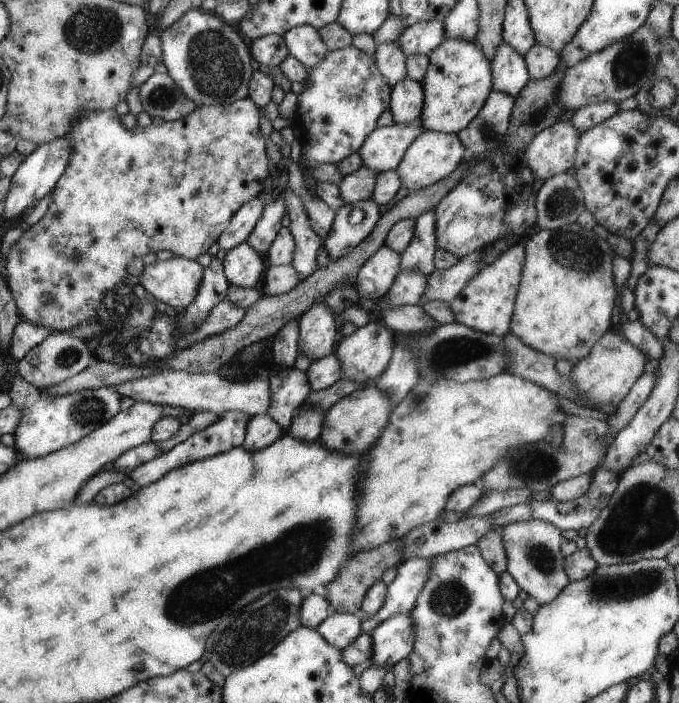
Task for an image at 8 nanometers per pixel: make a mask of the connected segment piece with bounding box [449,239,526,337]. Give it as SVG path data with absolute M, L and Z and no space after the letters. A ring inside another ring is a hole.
M522 239L502 253L491 265L478 271L458 296L449 302L450 310L455 314L455 322L489 335L503 337L510 333L511 318L525 260L525 243Z

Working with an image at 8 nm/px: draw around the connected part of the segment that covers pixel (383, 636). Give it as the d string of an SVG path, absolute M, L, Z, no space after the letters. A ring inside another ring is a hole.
M411 612L408 615L394 615L387 618L371 632L371 635L372 664L392 669L413 649L415 634Z

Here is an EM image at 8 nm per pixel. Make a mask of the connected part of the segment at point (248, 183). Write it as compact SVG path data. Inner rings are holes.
M238 99L229 105L212 105L196 107L190 114L173 121L164 121L160 126L153 124L146 128L140 126L126 128L121 121L121 115L114 109L105 111L90 111L77 118L65 137L73 142L73 151L66 165L65 173L58 179L53 188L53 200L47 212L32 228L12 246L6 261L7 285L16 302L21 321L30 321L45 326L54 331L68 332L75 326L96 317L96 307L102 303L106 292L116 293L116 286L127 276L127 264L136 257L142 257L149 252L170 250L174 257L182 257L195 261L201 254L206 254L214 242L217 242L223 230L226 230L234 213L249 200L260 195L265 190L264 180L269 176L268 156L266 155L266 138L260 131L260 108L252 99ZM42 294L50 294L52 302L43 304Z

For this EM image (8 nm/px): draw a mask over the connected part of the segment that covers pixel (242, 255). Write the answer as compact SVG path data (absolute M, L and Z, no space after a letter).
M247 241L232 247L223 260L226 278L230 285L254 287L262 278L262 269L267 265Z

